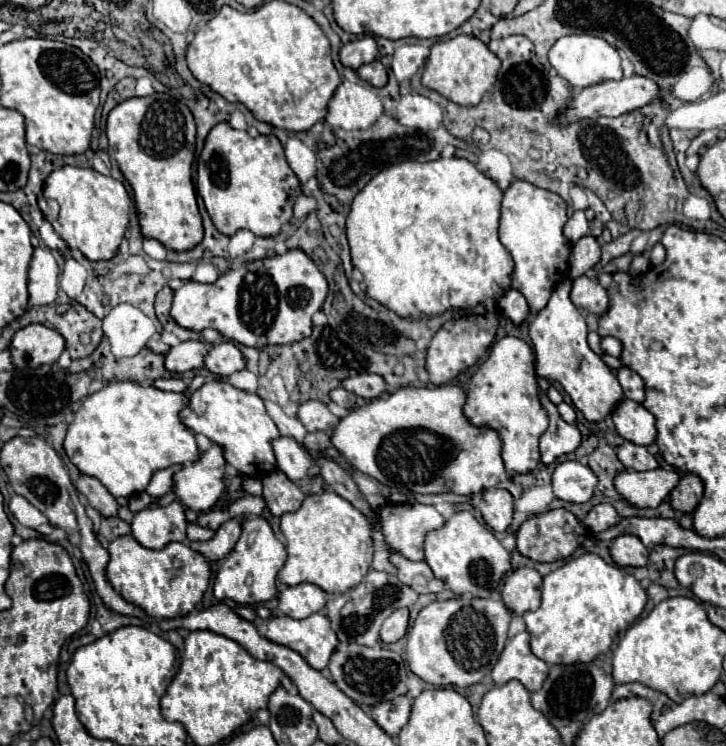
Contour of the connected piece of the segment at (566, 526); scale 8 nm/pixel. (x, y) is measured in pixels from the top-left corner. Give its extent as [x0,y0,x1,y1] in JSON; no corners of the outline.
[517,508,583,562]

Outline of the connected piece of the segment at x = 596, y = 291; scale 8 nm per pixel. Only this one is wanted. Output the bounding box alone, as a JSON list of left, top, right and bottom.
[571,276,609,316]

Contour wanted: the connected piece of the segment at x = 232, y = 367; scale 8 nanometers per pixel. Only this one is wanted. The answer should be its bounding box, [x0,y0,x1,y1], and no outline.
[203,342,245,376]

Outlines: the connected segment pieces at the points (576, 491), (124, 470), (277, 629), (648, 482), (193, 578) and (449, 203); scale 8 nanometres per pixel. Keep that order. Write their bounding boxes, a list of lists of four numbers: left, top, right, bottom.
[[553,462,597,502],[65,382,197,498],[265,614,337,670],[613,470,679,508],[107,536,209,618],[345,158,513,318]]

